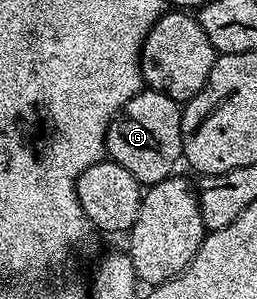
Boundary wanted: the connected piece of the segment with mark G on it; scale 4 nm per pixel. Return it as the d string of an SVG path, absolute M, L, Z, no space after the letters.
M145 88L135 93L122 112L108 128L106 153L111 160L116 161L134 179L138 179L141 186L156 185L173 176L176 164L181 164L184 148L182 147L182 127L180 115L182 109L177 101L162 95L158 91Z

